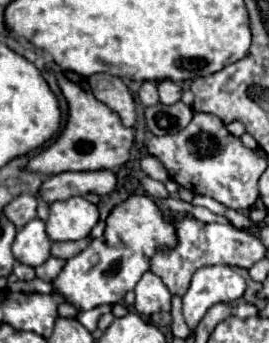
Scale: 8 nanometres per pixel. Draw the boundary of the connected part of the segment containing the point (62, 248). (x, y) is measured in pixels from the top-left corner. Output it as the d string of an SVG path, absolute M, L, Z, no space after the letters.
M82 239L82 241L74 241L74 243L52 243L52 257L74 257L82 249L86 249L88 243L90 243L90 239Z

